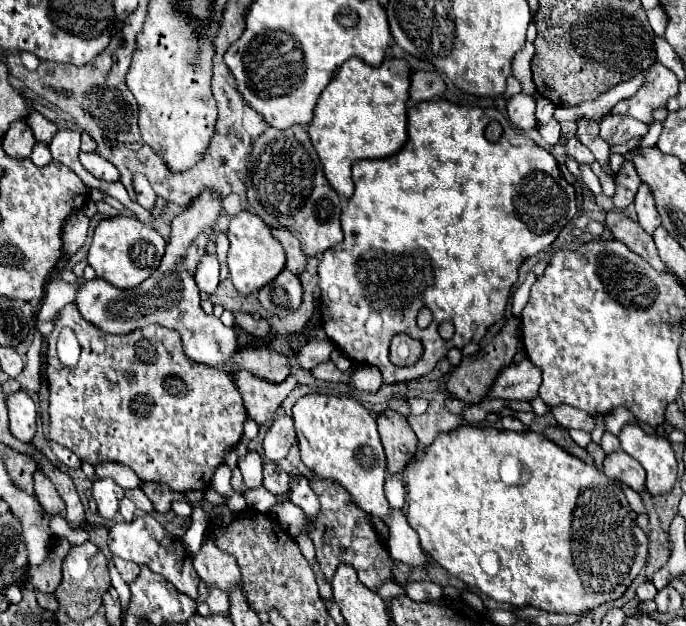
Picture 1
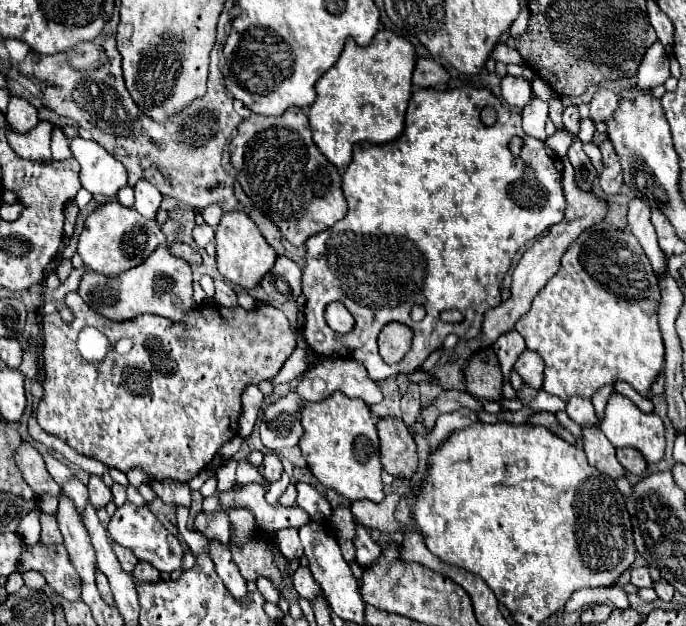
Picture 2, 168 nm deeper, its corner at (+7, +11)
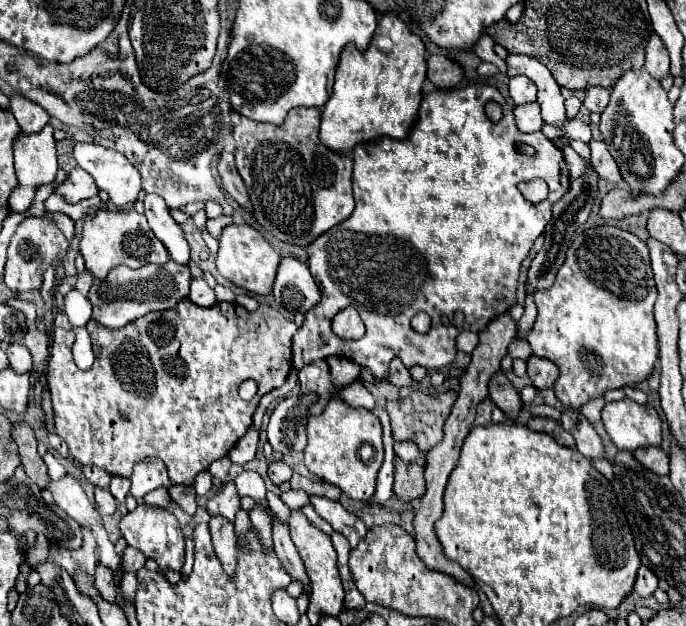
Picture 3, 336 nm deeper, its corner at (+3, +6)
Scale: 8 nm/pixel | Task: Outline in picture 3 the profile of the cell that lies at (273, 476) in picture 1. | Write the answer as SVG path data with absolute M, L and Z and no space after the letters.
M274 460L268 466L268 476L270 476L270 480L274 484L282 484L282 482L288 482L292 478L292 470L290 470L290 466L286 462Z

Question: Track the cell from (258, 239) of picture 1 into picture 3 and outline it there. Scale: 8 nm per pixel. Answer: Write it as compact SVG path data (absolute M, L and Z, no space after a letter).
M232 224L222 230L220 250L216 254L218 272L232 284L254 292L254 294L270 294L274 284L274 272L280 264L280 254L266 242L266 238L248 224Z

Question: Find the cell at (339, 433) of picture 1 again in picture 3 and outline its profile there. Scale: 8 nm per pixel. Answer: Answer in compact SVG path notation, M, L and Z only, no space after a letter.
M332 398L320 416L308 418L308 444L304 448L306 468L328 484L338 486L354 500L368 502L376 488L376 474L382 466L382 424L378 416L364 408L350 408L340 398Z

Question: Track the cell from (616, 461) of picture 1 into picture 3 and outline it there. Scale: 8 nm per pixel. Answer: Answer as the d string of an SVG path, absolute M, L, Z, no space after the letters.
M660 446L638 448L638 450L634 450L634 456L636 456L636 460L638 460L642 466L646 466L648 470L652 470L652 472L656 472L656 474L660 474L660 476L664 476L664 474L670 472L670 470L668 470L670 458L668 458L668 454L666 454Z

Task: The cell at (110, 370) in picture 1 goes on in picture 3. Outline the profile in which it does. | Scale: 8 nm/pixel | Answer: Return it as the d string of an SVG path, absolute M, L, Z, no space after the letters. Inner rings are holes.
M182 298L176 310L144 314L118 330L90 320L88 332L96 360L90 370L80 370L72 358L74 332L54 328L46 380L56 412L56 432L66 440L70 456L80 464L98 466L108 474L128 478L136 462L158 456L166 462L172 484L192 484L196 474L226 456L246 434L260 398L284 384L292 368L292 336L296 330L298 326L292 320L286 320L266 304L260 304L256 312L248 312L236 302L216 302L212 308L200 308ZM246 378L258 382L258 392L250 402L238 396L238 386Z

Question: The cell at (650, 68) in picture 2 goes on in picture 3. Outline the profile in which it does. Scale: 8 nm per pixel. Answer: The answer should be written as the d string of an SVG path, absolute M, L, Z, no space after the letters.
M654 32L652 38L648 40L648 46L644 48L646 52L646 64L644 68L658 80L662 80L664 76L668 76L668 68L670 68L670 58L668 58L668 50L664 46L664 42L660 40L660 36Z

